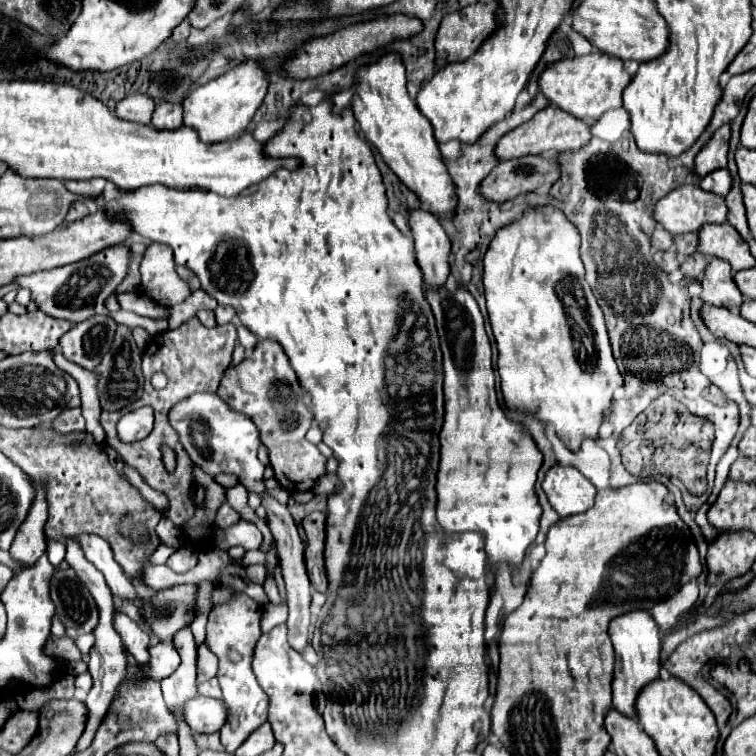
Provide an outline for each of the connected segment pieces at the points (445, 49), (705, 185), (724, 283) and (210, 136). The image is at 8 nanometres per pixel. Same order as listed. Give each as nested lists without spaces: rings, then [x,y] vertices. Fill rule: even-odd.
[[[477,2],[477,4],[471,4],[455,14],[449,14],[447,18],[443,18],[441,22],[441,28],[437,32],[437,38],[435,38],[435,64],[439,68],[451,64],[451,62],[463,62],[467,58],[471,58],[477,48],[481,46],[481,42],[497,28],[497,22],[495,22],[495,10],[497,10],[497,2],[489,2],[489,4],[483,4],[483,2]]]
[[[721,168],[721,170],[715,170],[711,174],[707,174],[703,180],[701,180],[701,188],[703,190],[709,190],[709,192],[715,192],[719,196],[727,196],[727,192],[731,190],[731,184],[733,184],[733,178],[729,174],[727,168]]]
[[[711,258],[709,266],[705,268],[701,286],[703,286],[701,298],[713,306],[723,306],[723,308],[733,310],[733,306],[741,308],[743,304],[743,294],[739,292],[733,280],[731,264],[727,264],[725,260]]]
[[[243,62],[229,70],[227,74],[199,86],[183,100],[183,126],[193,128],[199,134],[199,140],[205,144],[227,142],[247,128],[257,108],[261,106],[265,92],[267,92],[265,72],[255,62]]]

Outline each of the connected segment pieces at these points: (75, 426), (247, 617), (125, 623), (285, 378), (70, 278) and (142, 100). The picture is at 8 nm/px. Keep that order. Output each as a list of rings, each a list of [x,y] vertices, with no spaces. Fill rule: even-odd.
[[[71,408],[59,416],[59,420],[53,420],[51,426],[57,432],[73,432],[73,430],[85,430],[85,420],[81,414],[81,408]]]
[[[233,592],[229,602],[217,604],[209,614],[205,640],[211,644],[211,650],[219,658],[217,678],[223,692],[223,704],[227,708],[227,720],[219,730],[225,752],[235,752],[249,738],[249,734],[255,732],[267,720],[267,694],[259,688],[251,670],[253,648],[261,636],[261,614],[263,608],[245,592]]]
[[[115,610],[115,618],[113,618],[115,630],[121,636],[127,652],[137,660],[137,662],[145,664],[149,661],[149,634],[137,626],[129,616],[125,616],[123,612]]]
[[[259,340],[253,352],[239,364],[231,364],[221,378],[219,396],[231,404],[237,412],[247,412],[261,432],[261,442],[269,450],[269,460],[275,470],[277,482],[289,492],[313,490],[315,482],[325,474],[327,458],[311,444],[305,434],[311,428],[313,414],[307,408],[299,408],[301,386],[295,370],[291,368],[287,354],[279,348],[277,340]]]
[[[115,244],[115,246],[109,246],[109,248],[89,256],[87,260],[79,260],[79,262],[67,264],[63,268],[53,268],[53,270],[35,272],[29,276],[19,276],[15,282],[21,288],[29,288],[33,292],[33,300],[39,304],[39,308],[43,312],[77,324],[77,322],[83,322],[105,310],[105,300],[111,294],[115,294],[117,286],[127,278],[129,262],[131,262],[129,246]],[[115,280],[121,280],[121,282],[115,282]]]
[[[131,94],[123,98],[115,108],[119,118],[139,124],[149,124],[153,110],[155,110],[155,102],[145,94]]]

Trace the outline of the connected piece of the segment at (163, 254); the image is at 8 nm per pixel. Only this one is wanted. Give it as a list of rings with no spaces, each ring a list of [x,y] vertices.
[[[151,242],[141,262],[141,292],[157,304],[171,308],[191,296],[189,284],[175,272],[173,252],[167,244]]]

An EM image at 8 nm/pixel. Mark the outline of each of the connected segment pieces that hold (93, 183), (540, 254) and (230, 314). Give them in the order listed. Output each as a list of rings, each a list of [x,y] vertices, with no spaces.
[[[99,178],[81,180],[81,182],[75,182],[75,180],[65,182],[67,190],[71,190],[75,194],[83,194],[83,196],[99,196],[103,192],[103,186],[105,186],[105,180],[99,180]]]
[[[551,206],[527,210],[521,220],[495,234],[483,258],[483,266],[485,298],[499,350],[497,368],[505,406],[533,414],[543,424],[551,424],[557,438],[571,452],[577,452],[585,438],[597,438],[597,430],[613,402],[613,392],[623,386],[623,376],[611,352],[603,312],[585,280],[583,262],[579,258],[579,232],[575,232],[575,226]]]
[[[217,306],[217,308],[215,308],[215,318],[217,318],[217,324],[233,322],[233,320],[235,320],[235,308],[229,308],[229,306]]]

